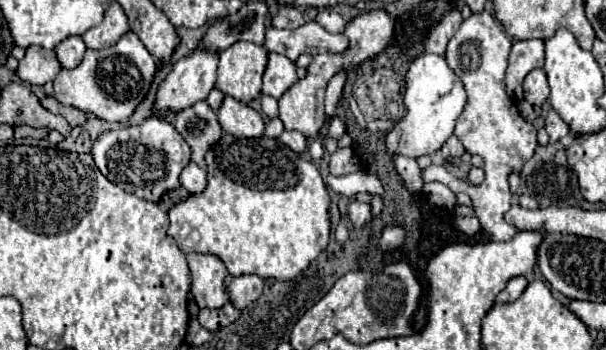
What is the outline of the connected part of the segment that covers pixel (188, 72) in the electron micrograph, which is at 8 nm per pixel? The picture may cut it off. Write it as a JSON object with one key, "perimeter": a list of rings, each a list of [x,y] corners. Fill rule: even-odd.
{"perimeter":[[[202,49],[192,51],[190,55],[182,57],[166,75],[166,79],[158,85],[156,91],[156,99],[154,99],[154,107],[152,113],[158,119],[164,119],[170,113],[178,113],[190,105],[194,105],[200,99],[206,99],[208,93],[214,89],[216,83],[216,65],[218,65],[218,55],[216,53],[208,53]]]}

